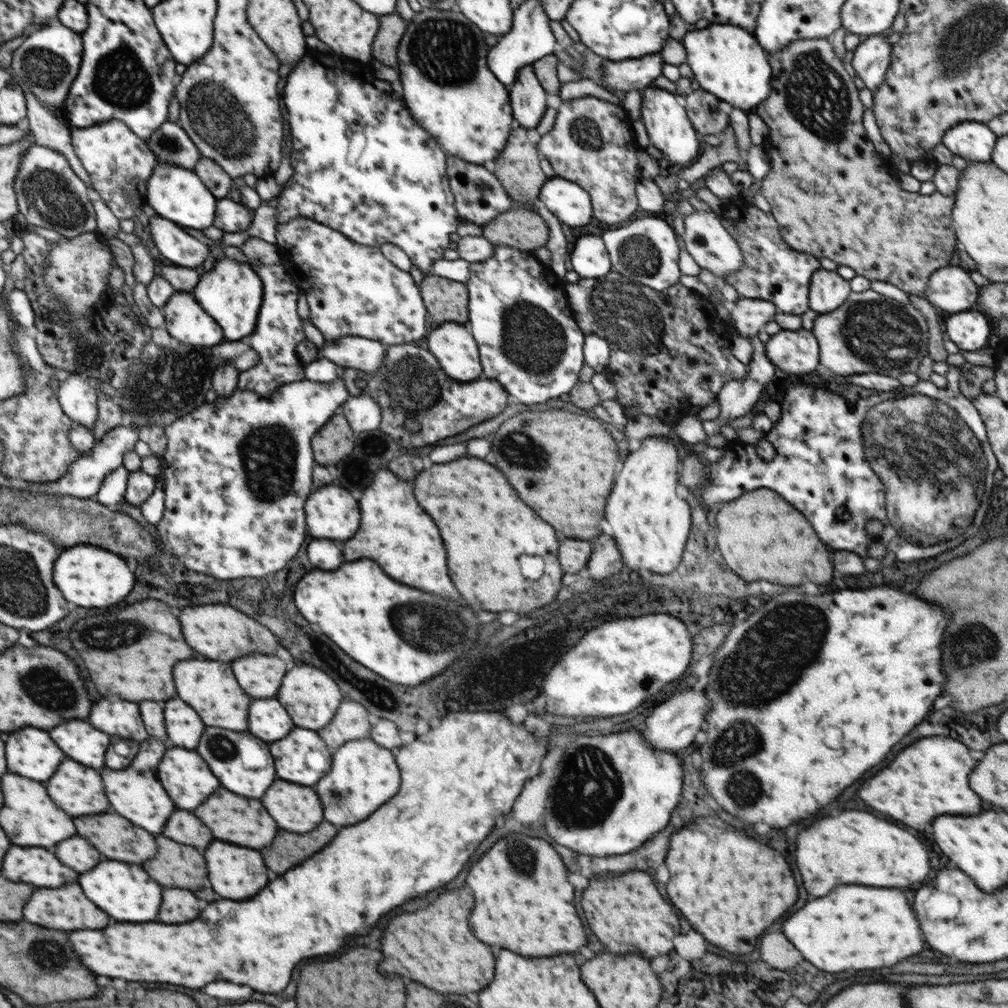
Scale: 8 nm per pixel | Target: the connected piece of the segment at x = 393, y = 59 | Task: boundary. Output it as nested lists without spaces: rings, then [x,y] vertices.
[[[397,11],[380,16],[378,36],[374,41],[372,59],[380,60],[382,64],[397,69],[397,50],[408,24],[409,22],[404,20]]]

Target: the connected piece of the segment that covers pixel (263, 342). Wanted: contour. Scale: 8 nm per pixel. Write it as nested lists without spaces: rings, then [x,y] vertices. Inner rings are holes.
[[[251,265],[261,275],[265,283],[264,302],[261,306],[260,320],[257,328],[245,338],[258,352],[260,361],[252,369],[241,372],[238,375],[238,390],[252,390],[261,396],[269,396],[279,386],[295,382],[305,382],[304,365],[296,354],[296,348],[300,342],[306,339],[302,320],[298,316],[296,304],[300,288],[297,282],[288,274],[283,265],[256,267]]]

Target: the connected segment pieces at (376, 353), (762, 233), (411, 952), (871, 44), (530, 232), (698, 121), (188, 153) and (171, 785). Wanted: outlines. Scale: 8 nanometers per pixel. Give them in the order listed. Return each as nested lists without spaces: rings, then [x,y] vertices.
[[[344,336],[338,342],[325,340],[320,356],[334,361],[340,368],[360,369],[374,374],[384,366],[386,345],[380,341],[358,336]]]
[[[742,204],[738,212],[740,218],[720,216],[722,226],[738,242],[744,254],[741,268],[724,275],[722,284],[734,286],[741,297],[766,300],[781,313],[801,316],[809,309],[810,281],[812,274],[821,268],[819,260],[810,253],[793,249],[781,235],[779,224],[771,212],[764,212],[753,204]]]
[[[438,890],[438,898],[432,904],[426,904],[424,910],[406,910],[406,914],[394,914],[394,918],[388,920],[388,930],[384,930],[382,938],[386,968],[422,982],[424,986],[442,994],[468,994],[482,990],[494,976],[494,956],[490,946],[478,942],[468,926],[472,906],[474,896],[466,890]]]
[[[882,34],[870,35],[856,47],[851,64],[866,88],[876,91],[890,67],[892,44]]]
[[[531,207],[510,209],[482,226],[482,236],[493,245],[532,251],[548,242],[550,229]]]
[[[702,88],[688,92],[682,105],[694,129],[703,135],[721,136],[729,126],[729,112],[723,102]]]
[[[165,122],[153,137],[146,141],[157,163],[194,170],[201,158],[198,148],[177,123]]]
[[[170,748],[165,756],[158,774],[162,774],[176,808],[194,810],[198,802],[202,804],[220,786],[218,778],[194,750]]]

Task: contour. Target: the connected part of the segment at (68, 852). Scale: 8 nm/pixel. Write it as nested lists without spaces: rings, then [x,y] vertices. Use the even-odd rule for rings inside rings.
[[[80,836],[68,838],[66,842],[62,842],[62,846],[56,846],[54,854],[58,854],[58,858],[62,858],[62,862],[66,862],[66,866],[70,866],[76,872],[88,872],[102,860],[96,848]]]

